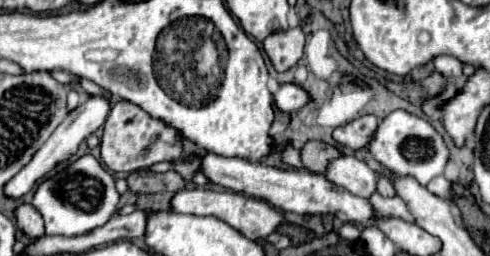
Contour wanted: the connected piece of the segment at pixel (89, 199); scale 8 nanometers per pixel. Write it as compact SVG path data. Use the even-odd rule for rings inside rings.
M85 154L69 164L63 172L43 180L37 186L31 204L43 216L47 236L79 236L103 226L117 212L117 202L119 192L115 188L113 174L107 172L97 158Z

